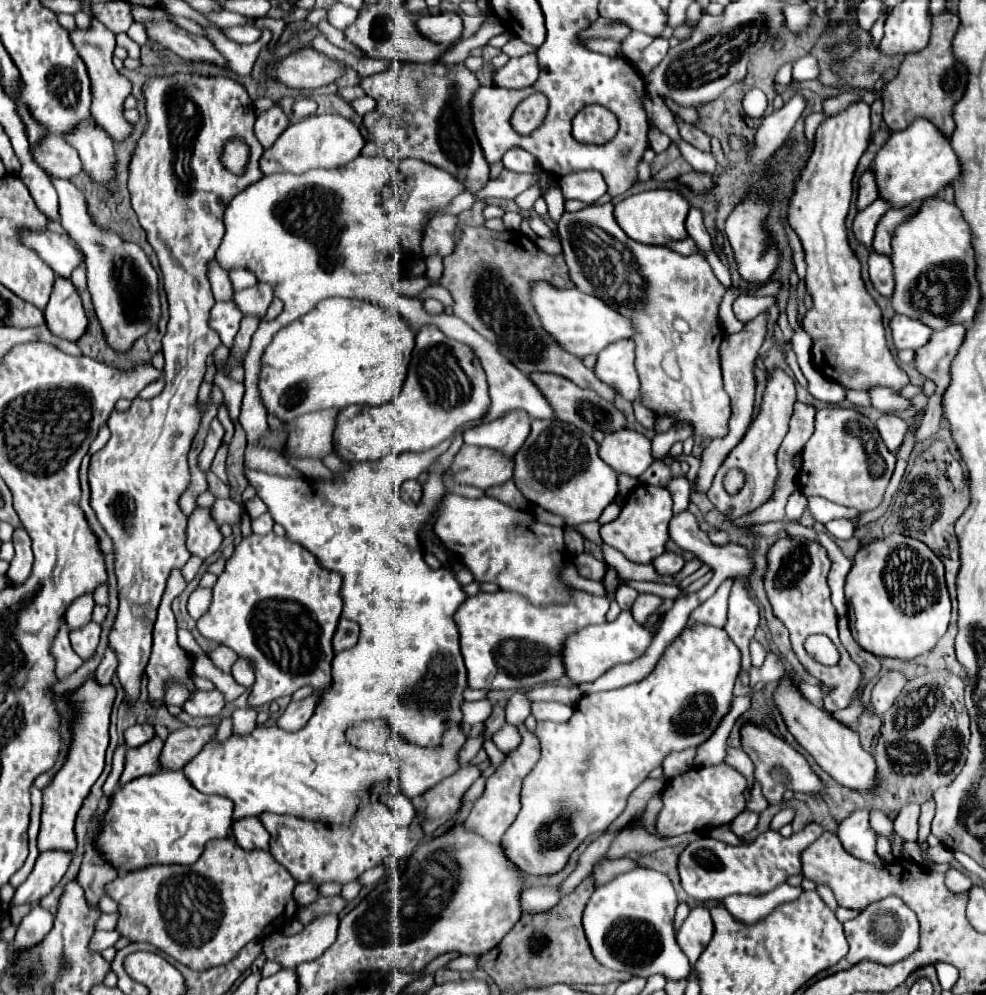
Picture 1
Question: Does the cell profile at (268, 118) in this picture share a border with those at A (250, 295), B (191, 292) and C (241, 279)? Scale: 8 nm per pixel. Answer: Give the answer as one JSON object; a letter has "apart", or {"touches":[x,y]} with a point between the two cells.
{"A":"apart","B":{"touches":[255,134]},"C":"apart"}

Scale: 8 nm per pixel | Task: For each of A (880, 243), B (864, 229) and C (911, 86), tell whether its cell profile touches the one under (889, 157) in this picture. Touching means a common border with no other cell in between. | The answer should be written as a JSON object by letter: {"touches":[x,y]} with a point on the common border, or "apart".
{"A":{"touches":[903,208]},"B":{"touches":[885,201]},"C":{"touches":[925,119]}}

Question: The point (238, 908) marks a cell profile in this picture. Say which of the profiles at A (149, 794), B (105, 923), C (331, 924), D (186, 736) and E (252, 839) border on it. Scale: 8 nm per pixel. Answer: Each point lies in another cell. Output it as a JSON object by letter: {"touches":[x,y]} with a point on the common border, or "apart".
{"A":{"touches":[176,864]},"B":{"touches":[118,919]},"C":{"touches":[271,934]},"D":"apart","E":{"touches":[243,847]}}

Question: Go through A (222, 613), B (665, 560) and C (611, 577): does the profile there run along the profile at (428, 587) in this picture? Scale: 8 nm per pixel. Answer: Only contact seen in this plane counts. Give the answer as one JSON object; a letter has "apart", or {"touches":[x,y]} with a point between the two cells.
{"A":{"touches":[323,567]},"B":"apart","C":"apart"}

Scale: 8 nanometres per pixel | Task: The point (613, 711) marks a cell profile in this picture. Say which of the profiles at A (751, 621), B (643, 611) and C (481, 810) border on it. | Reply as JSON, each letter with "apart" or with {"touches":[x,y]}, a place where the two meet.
{"A":{"touches":[737,649]},"B":"apart","C":{"touches":[522,785]}}

